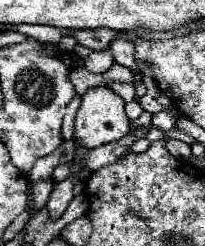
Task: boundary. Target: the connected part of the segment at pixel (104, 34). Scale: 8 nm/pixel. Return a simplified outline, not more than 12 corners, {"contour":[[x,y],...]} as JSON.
{"contour":[[111,28],[63,30],[91,50],[107,48],[121,32]]}

